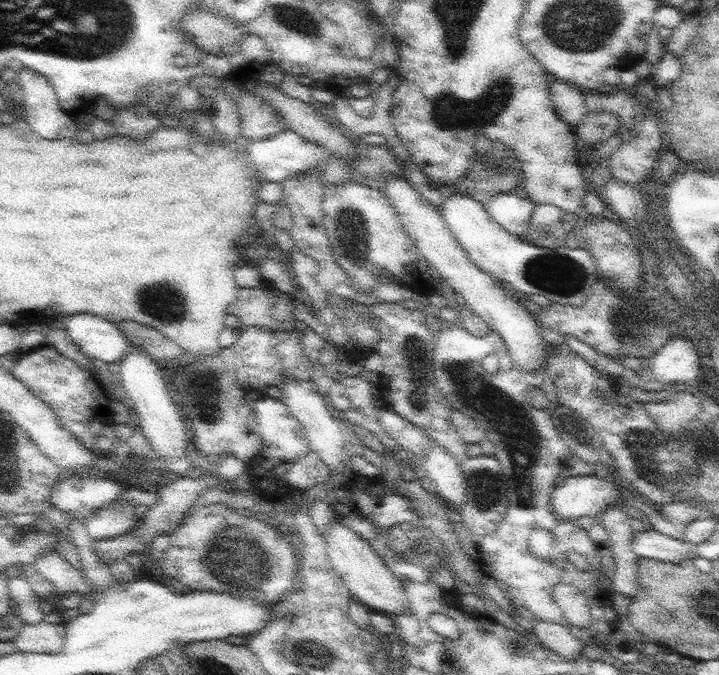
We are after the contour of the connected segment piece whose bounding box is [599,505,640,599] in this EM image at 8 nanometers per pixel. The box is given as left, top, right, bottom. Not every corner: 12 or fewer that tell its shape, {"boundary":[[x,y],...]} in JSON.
{"boundary":[[618,505],[599,517],[612,543],[615,590],[632,599],[639,590],[636,531]]}

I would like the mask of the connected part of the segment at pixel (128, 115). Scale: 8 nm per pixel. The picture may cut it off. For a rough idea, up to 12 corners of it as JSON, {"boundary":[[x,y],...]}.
{"boundary":[[143,105],[117,111],[120,135],[146,140],[161,125]]}

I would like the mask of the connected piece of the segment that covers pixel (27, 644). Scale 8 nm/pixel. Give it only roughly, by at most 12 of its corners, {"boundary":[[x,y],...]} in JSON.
{"boundary":[[64,623],[24,624],[12,640],[22,652],[58,654]]}

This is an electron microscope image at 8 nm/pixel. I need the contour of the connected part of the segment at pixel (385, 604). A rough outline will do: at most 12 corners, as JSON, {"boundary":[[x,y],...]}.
{"boundary":[[338,520],[323,537],[352,599],[400,615],[402,582],[368,539]]}

